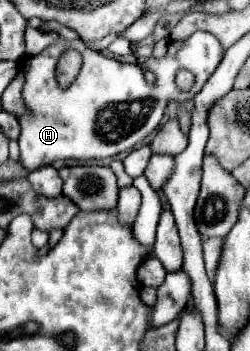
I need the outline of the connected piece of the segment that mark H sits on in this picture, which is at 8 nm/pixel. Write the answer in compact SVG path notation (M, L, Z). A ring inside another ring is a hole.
M194 32L186 40L170 40L164 58L148 58L146 66L140 66L124 64L100 52L88 50L82 40L66 42L62 38L58 44L48 46L44 52L24 62L26 84L22 94L30 114L20 116L20 162L28 170L36 170L56 160L104 160L132 150L154 128L158 128L170 102L180 104L193 99L200 92L222 62L224 52L226 50L210 32ZM70 48L82 54L84 64L72 86L62 90L54 72L62 52ZM178 68L185 68L195 76L194 85L187 92L178 90L174 84L174 74ZM146 70L154 70L154 86L144 80Z

